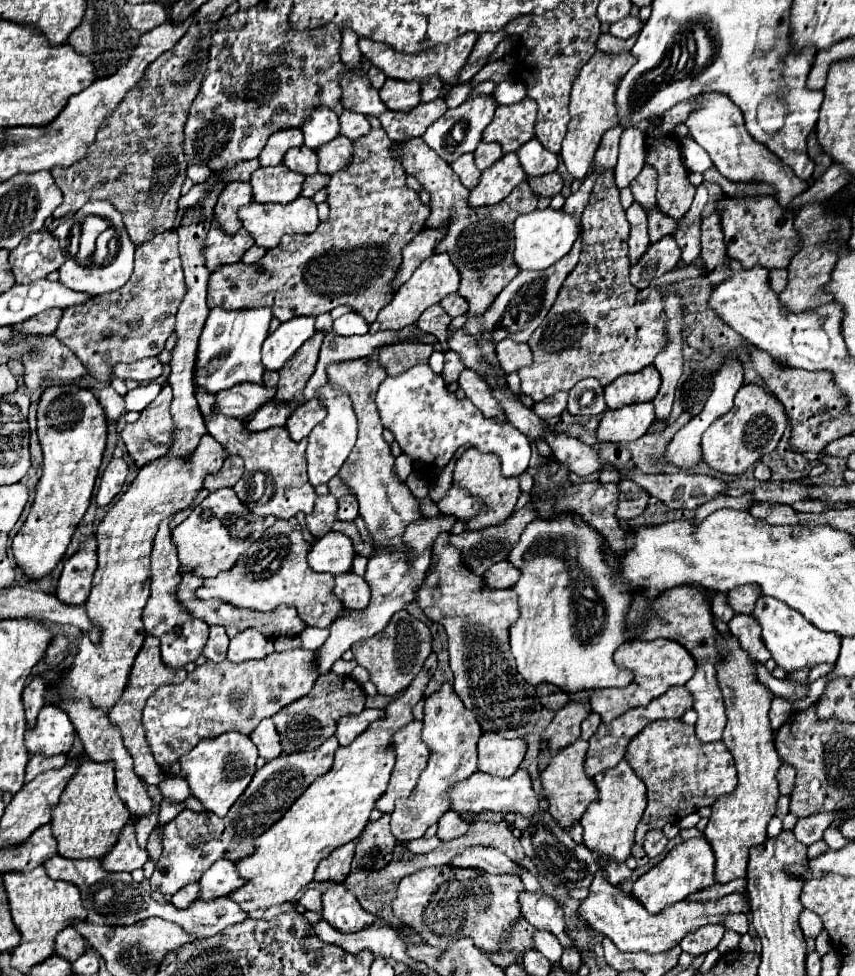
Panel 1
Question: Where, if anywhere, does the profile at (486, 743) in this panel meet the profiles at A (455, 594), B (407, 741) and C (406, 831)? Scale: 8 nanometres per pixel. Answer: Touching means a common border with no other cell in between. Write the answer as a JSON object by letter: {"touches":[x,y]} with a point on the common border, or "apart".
{"A":{"touches":[502,734]},"B":"apart","C":{"touches":[476,751]}}

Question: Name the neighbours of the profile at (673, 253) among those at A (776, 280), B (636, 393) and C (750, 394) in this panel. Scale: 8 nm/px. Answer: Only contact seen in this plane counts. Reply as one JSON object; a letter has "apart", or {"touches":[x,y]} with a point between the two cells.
{"A":"apart","B":"apart","C":"apart"}

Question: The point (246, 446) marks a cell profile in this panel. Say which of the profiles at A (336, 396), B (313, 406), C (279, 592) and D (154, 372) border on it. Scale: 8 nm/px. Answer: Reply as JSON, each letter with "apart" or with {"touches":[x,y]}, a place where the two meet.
{"A":{"touches":[306,464]},"B":{"touches":[291,437]},"C":{"touches":[286,519]},"D":"apart"}

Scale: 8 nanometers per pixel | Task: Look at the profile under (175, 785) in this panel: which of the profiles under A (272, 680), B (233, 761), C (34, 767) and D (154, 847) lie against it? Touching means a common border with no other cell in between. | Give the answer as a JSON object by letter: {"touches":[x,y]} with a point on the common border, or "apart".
{"A":{"touches":[175,776]},"B":{"touches":[189,786]},"C":"apart","D":"apart"}

